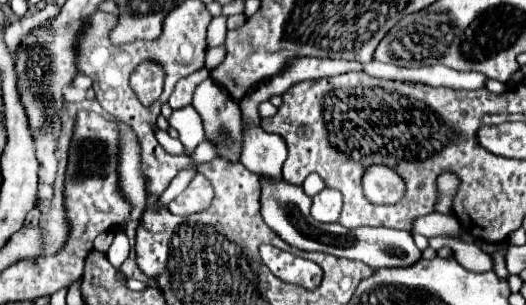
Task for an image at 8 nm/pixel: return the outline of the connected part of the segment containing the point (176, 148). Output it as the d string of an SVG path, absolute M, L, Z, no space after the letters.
M155 127L155 135L157 141L163 146L165 151L173 155L179 155L184 153L184 148L179 139L172 138L168 132Z

